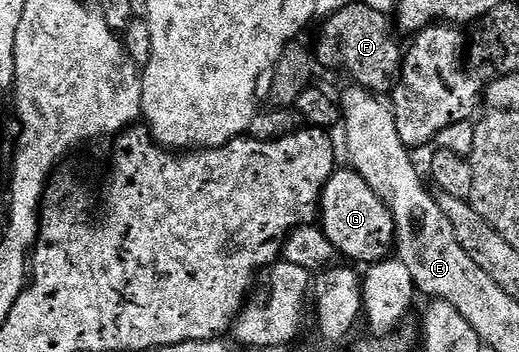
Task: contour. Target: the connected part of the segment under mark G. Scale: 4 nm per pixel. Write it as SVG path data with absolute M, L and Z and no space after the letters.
M351 167L338 168L331 179L327 179L321 192L319 228L341 257L362 261L365 267L386 260L395 245L391 211L383 199L379 199L379 195L367 187L367 179L363 179Z

